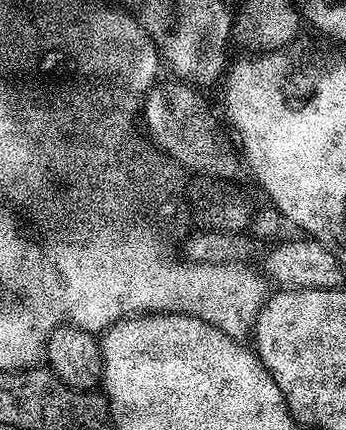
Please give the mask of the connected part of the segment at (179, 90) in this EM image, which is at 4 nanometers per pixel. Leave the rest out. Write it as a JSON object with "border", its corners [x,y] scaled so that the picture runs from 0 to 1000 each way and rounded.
{"border":[[[538,191],[494,193],[506,195],[460,195],[428,223],[422,216],[410,226],[408,298],[425,323],[532,393],[555,391],[575,409],[676,421],[691,391],[697,400],[697,363],[650,314],[636,281],[624,272],[621,281],[587,253],[587,233],[555,198]]]}

